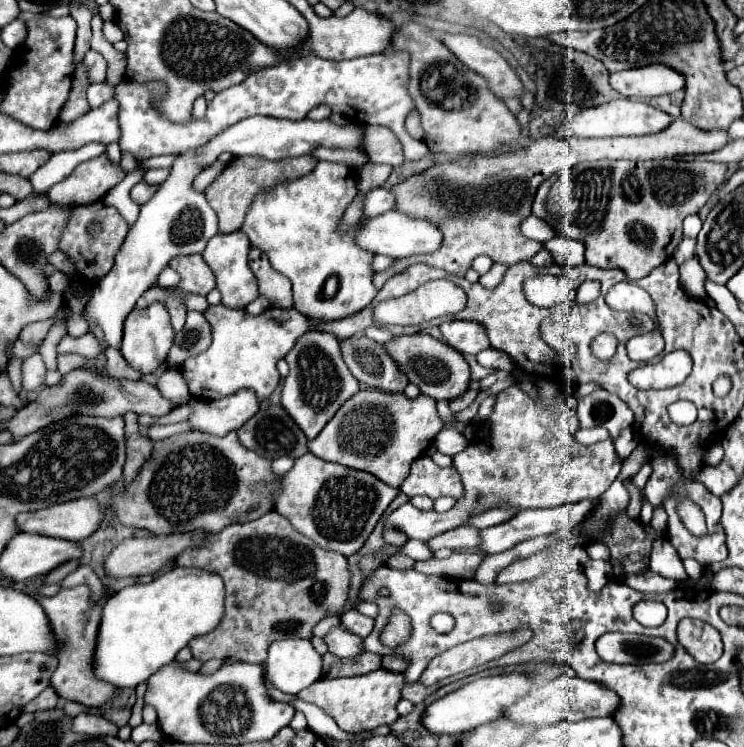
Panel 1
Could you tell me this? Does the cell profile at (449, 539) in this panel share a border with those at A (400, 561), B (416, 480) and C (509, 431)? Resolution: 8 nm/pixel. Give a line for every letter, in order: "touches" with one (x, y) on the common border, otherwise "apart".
A: apart
B: apart
C: touches (445, 531)

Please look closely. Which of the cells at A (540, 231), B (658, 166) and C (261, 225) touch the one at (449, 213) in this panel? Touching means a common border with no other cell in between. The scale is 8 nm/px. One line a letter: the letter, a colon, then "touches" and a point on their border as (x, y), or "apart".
A: touches (523, 234)
B: touches (593, 159)
C: touches (373, 282)

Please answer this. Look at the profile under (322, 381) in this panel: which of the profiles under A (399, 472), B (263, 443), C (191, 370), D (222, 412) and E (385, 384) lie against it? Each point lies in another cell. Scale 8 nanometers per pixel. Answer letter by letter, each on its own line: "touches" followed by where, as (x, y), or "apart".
A: touches (334, 413)
B: touches (294, 421)
C: touches (295, 343)
D: apart
E: touches (346, 364)

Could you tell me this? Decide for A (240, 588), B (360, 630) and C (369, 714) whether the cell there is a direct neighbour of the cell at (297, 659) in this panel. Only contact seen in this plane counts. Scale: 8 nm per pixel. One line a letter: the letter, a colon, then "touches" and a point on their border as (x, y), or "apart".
A: touches (283, 638)
B: apart
C: touches (309, 685)

